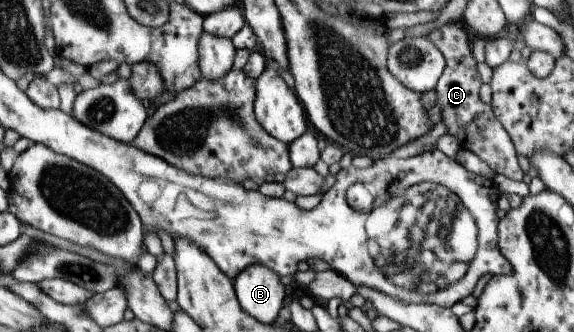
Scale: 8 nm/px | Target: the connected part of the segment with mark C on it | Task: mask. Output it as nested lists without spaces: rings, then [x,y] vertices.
[[[448,22],[441,25],[440,28],[436,28],[428,32],[425,36],[431,43],[438,47],[438,50],[442,53],[445,67],[442,74],[438,77],[437,83],[434,85],[434,94],[436,94],[434,109],[444,123],[446,132],[450,134],[452,138],[456,138],[460,149],[470,151],[475,154],[482,162],[485,162],[495,174],[502,174],[506,178],[512,180],[522,180],[522,170],[518,165],[516,159],[517,153],[513,147],[512,141],[508,136],[508,133],[504,130],[504,127],[500,124],[500,121],[494,116],[491,105],[483,103],[479,97],[479,88],[481,85],[480,77],[476,71],[476,61],[472,57],[469,32],[459,22]]]

